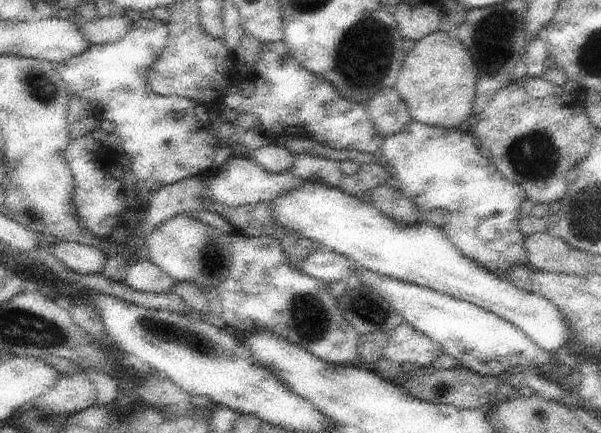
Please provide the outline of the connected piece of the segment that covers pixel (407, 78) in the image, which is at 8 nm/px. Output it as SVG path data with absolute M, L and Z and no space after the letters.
M443 32L427 35L407 53L394 89L401 95L414 121L439 128L458 128L475 114L474 106L478 89L477 62L471 58L465 45L453 34Z

